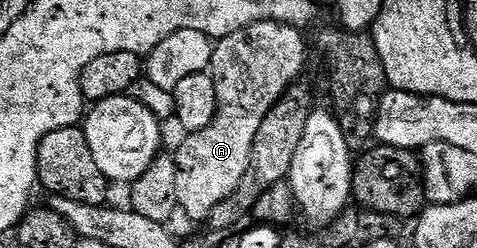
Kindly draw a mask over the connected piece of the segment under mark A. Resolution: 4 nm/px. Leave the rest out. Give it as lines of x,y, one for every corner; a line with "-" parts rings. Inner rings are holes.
261,21
216,41
211,65
217,95
217,109
213,121
211,126
203,130
188,133
184,137
185,141
178,146
177,152
175,151
177,207
182,213
185,211
191,219
208,221
211,210
215,210
215,206
219,206
223,198
231,198
239,182
243,182
243,174
247,174
251,158
251,146
255,142
255,134
259,134
259,126
263,126
263,118
267,118
269,111
285,97
285,93
300,81
297,79
305,68
305,36
306,33
302,29
292,28
277,21

